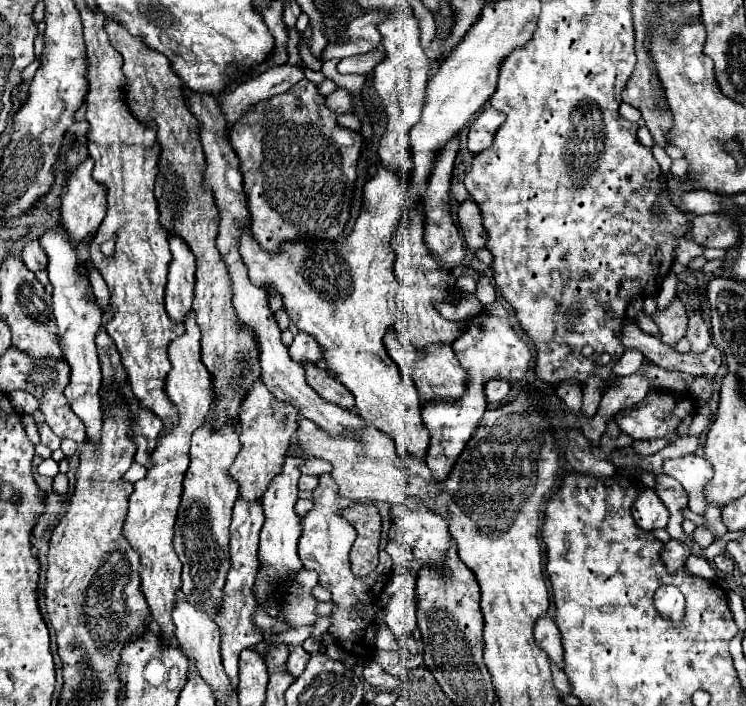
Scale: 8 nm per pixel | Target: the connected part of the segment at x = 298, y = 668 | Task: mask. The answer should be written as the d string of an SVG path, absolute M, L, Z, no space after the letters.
M290 647L288 671L290 671L294 677L298 677L298 675L304 671L304 667L306 667L308 659L310 659L310 653L306 653L302 647Z

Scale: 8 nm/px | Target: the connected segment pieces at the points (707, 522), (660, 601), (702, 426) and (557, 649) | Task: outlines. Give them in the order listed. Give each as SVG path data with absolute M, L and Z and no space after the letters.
M708 505L706 513L704 513L704 527L714 535L714 537L724 537L726 535L726 527L720 519L720 507L716 505Z
M662 585L654 593L654 607L664 619L672 621L674 625L682 625L684 613L686 613L686 603L684 603L684 595L676 587Z
M708 404L702 405L694 416L688 435L700 435L706 431L708 429L707 427L711 424L709 414L710 410Z
M544 615L536 621L534 639L548 653L548 657L554 659L558 667L562 667L562 637L552 615Z

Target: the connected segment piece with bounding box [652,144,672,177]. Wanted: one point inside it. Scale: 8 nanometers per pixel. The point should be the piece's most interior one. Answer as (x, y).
(665, 162)

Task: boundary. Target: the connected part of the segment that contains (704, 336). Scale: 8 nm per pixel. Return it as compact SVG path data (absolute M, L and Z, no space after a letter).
M692 309L690 311L686 337L692 341L692 351L706 351L706 347L710 347L712 335L710 335L710 329L704 321L702 309Z

